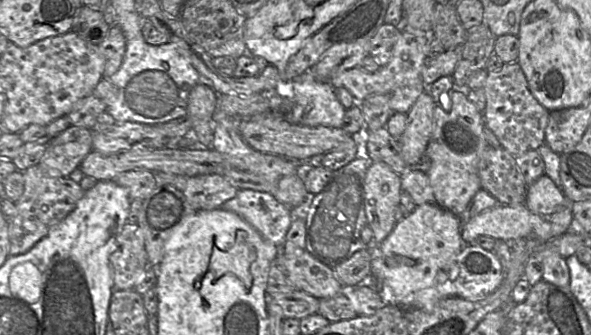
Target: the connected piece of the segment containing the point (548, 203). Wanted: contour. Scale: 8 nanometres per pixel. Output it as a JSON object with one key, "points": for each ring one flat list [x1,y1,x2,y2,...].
{"points":[[545,174,527,187,525,206,534,214,548,218,570,204,563,191]]}

